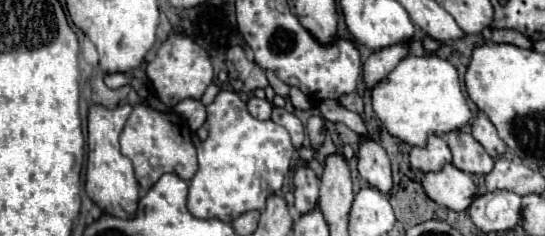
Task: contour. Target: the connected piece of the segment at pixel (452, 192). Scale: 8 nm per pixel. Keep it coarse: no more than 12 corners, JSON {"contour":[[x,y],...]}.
{"contour":[[452,164],[426,174],[436,204],[468,210],[478,196],[472,176]]}

